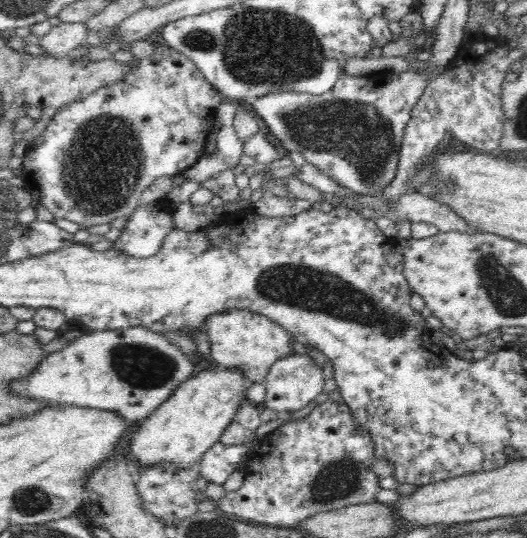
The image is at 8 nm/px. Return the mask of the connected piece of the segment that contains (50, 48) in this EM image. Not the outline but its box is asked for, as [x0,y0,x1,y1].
[39,22,89,57]

